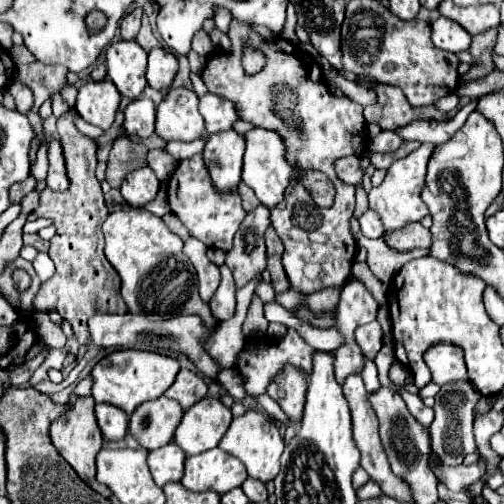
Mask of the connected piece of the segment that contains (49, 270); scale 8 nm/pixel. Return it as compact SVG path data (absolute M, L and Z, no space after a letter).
M38 253L32 264L41 282L47 281L55 273L55 265L48 253Z

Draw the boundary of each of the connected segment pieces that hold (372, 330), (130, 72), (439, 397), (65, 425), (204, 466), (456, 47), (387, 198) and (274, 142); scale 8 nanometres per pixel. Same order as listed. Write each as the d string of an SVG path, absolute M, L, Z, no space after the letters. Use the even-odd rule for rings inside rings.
M371 321L371 323L355 329L355 341L361 347L363 355L371 361L375 359L377 351L381 349L381 337L383 337L383 333L381 333L381 325L377 321Z
M119 41L109 45L107 53L107 75L119 89L119 93L127 99L137 99L145 85L145 69L147 69L147 53L135 41Z
M465 379L465 383L445 383L439 393L435 395L435 421L429 427L431 435L431 449L437 453L443 465L461 465L467 453L477 451L475 439L473 439L473 411L479 401L481 393L475 391L473 383Z
M77 397L77 401L71 405L69 413L59 417L57 421L51 423L51 441L55 445L55 449L59 451L59 455L77 471L77 475L93 489L97 491L99 495L103 497L111 497L111 491L109 487L101 485L97 479L95 479L95 455L99 453L99 449L103 447L103 435L101 435L101 429L95 421L95 413L93 413L93 397Z
M215 447L187 457L181 483L189 491L217 491L219 495L223 495L235 487L241 487L245 479L245 465L227 451Z
M437 17L431 23L431 41L439 49L459 53L459 51L469 49L471 35L459 23L455 23L447 17Z
M421 143L419 149L409 153L405 159L395 161L387 171L385 181L369 191L369 209L377 211L381 221L385 223L385 231L393 231L393 229L403 227L411 221L421 221L425 215L429 215L419 193L421 193L423 183L425 183L425 169L427 169L427 161L433 153L433 147L435 147L433 143Z
M251 129L245 135L245 155L243 155L243 183L249 185L257 199L265 205L265 207L275 207L279 201L283 201L285 197L285 189L289 185L289 177L291 177L291 167L285 159L285 145L281 141L281 137L273 131L265 131L265 129Z

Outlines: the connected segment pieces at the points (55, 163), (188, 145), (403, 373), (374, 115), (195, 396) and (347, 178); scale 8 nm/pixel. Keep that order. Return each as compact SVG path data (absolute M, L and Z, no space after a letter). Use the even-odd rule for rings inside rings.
M51 139L47 153L49 153L47 187L53 189L53 191L65 191L69 187L69 179L67 179L67 173L65 173L65 159L63 159L63 151L61 151L61 143Z
M200 138L192 142L171 141L167 143L165 149L176 160L180 161L201 153L204 145L205 141Z
M395 361L395 363L391 365L391 369L389 369L389 379L391 379L393 383L397 383L397 385L405 385L407 377L409 377L409 371L407 371L405 367L401 367L401 363Z
M357 77L357 83L365 89L375 91L377 101L365 107L367 123L375 123L381 131L395 131L397 127L405 127L405 123L413 123L413 119L421 121L445 121L449 119L447 113L439 111L437 107L413 107L405 99L403 91L393 85L377 83L371 77Z
M181 369L175 383L165 391L165 397L179 401L183 411L207 395L207 383L191 369Z
M343 157L335 163L337 175L341 181L349 183L349 185L359 185L363 181L363 169L359 165L357 157Z

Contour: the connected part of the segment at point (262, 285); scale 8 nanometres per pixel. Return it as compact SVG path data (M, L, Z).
M259 281L257 287L255 287L255 295L263 301L263 303L269 303L275 299L275 291L271 287L271 283L265 283L265 281Z

